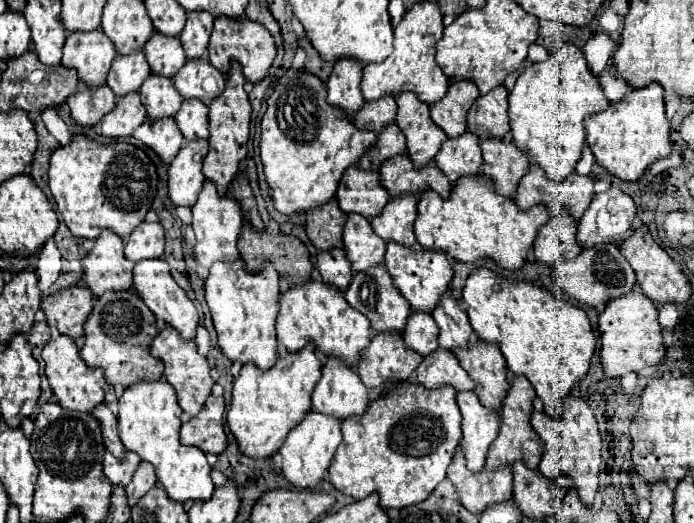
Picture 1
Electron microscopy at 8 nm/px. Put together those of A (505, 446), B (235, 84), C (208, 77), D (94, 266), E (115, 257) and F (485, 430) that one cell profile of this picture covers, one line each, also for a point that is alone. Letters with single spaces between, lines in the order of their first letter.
A
B
C
D E
F

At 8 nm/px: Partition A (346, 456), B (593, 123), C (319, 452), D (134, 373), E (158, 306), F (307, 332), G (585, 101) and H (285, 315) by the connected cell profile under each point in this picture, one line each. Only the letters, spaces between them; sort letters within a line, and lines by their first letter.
A
B
C
D
E
F H
G

